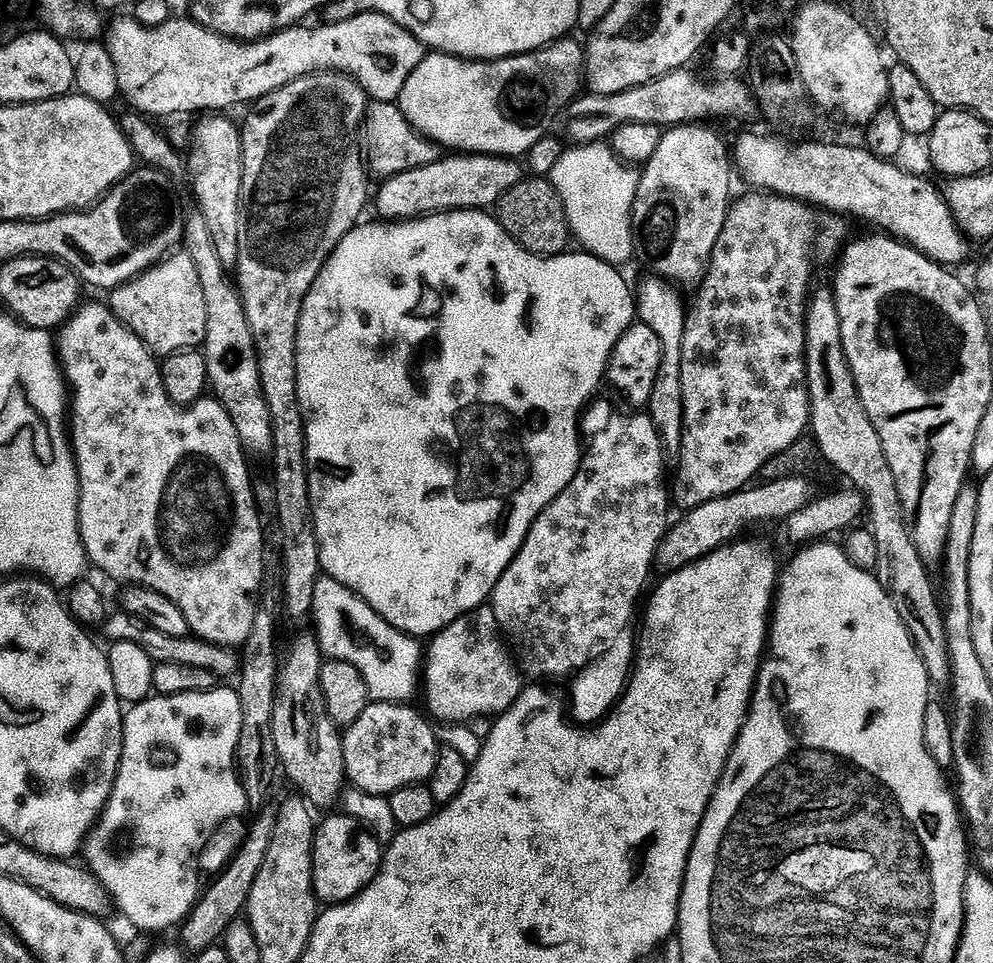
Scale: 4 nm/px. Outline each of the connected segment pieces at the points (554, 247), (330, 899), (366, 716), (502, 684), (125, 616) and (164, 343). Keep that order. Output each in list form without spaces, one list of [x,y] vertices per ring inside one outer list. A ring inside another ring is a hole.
[[[540,179],[544,180],[521,180],[518,186],[514,186],[514,190],[506,193],[499,204],[495,205],[494,215],[506,234],[510,234],[510,238],[514,238],[514,242],[521,244],[526,251],[536,256],[559,256],[570,244],[566,210],[551,179]]]
[[[347,814],[332,816],[316,829],[312,847],[312,889],[324,906],[346,904],[372,883],[380,872],[382,844]]]
[[[369,702],[359,718],[343,729],[346,776],[355,791],[389,797],[411,784],[431,781],[438,755],[436,728],[427,715],[408,707],[412,706],[404,702]]]
[[[481,606],[456,620],[431,644],[432,650],[426,654],[428,704],[437,721],[471,722],[478,716],[496,718],[507,712],[520,697],[522,672],[491,607]]]
[[[116,610],[116,613],[113,611],[107,617],[102,630],[109,645],[130,642],[134,646],[142,646],[142,650],[146,650],[146,654],[152,659],[153,665],[194,666],[194,670],[206,670],[217,678],[235,677],[240,671],[241,657],[235,651],[210,644],[191,634],[182,638],[170,638],[170,634],[162,634],[162,630],[154,630],[154,626],[142,622],[138,617],[131,616],[129,612],[123,610]]]
[[[169,255],[163,262],[141,272],[136,279],[120,285],[119,288],[113,288],[110,292],[110,307],[116,319],[133,332],[149,352],[160,358],[199,349],[206,338],[206,298],[202,294],[202,282],[198,282],[196,264],[191,255],[176,255]]]

